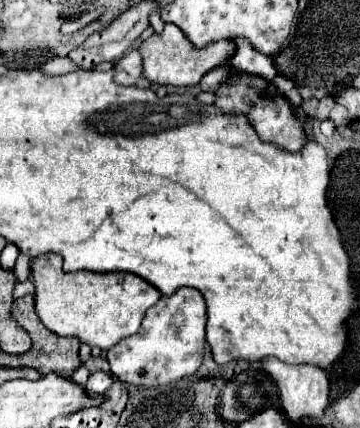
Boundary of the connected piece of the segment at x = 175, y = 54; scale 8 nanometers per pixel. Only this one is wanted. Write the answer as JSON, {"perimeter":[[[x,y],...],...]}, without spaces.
{"perimeter":[[[167,23],[163,27],[163,33],[153,33],[139,45],[139,53],[143,57],[143,77],[157,85],[175,85],[175,87],[197,85],[207,71],[225,63],[225,59],[233,55],[233,49],[235,47],[229,41],[217,41],[209,43],[203,49],[195,49],[173,23]]]}

